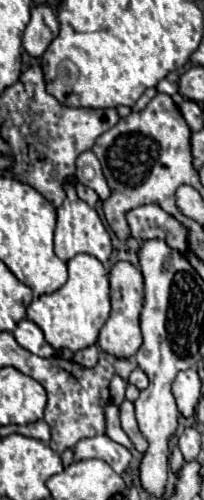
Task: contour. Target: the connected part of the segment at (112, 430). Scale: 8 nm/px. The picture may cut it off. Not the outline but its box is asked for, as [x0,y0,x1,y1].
[106,402,134,448]

